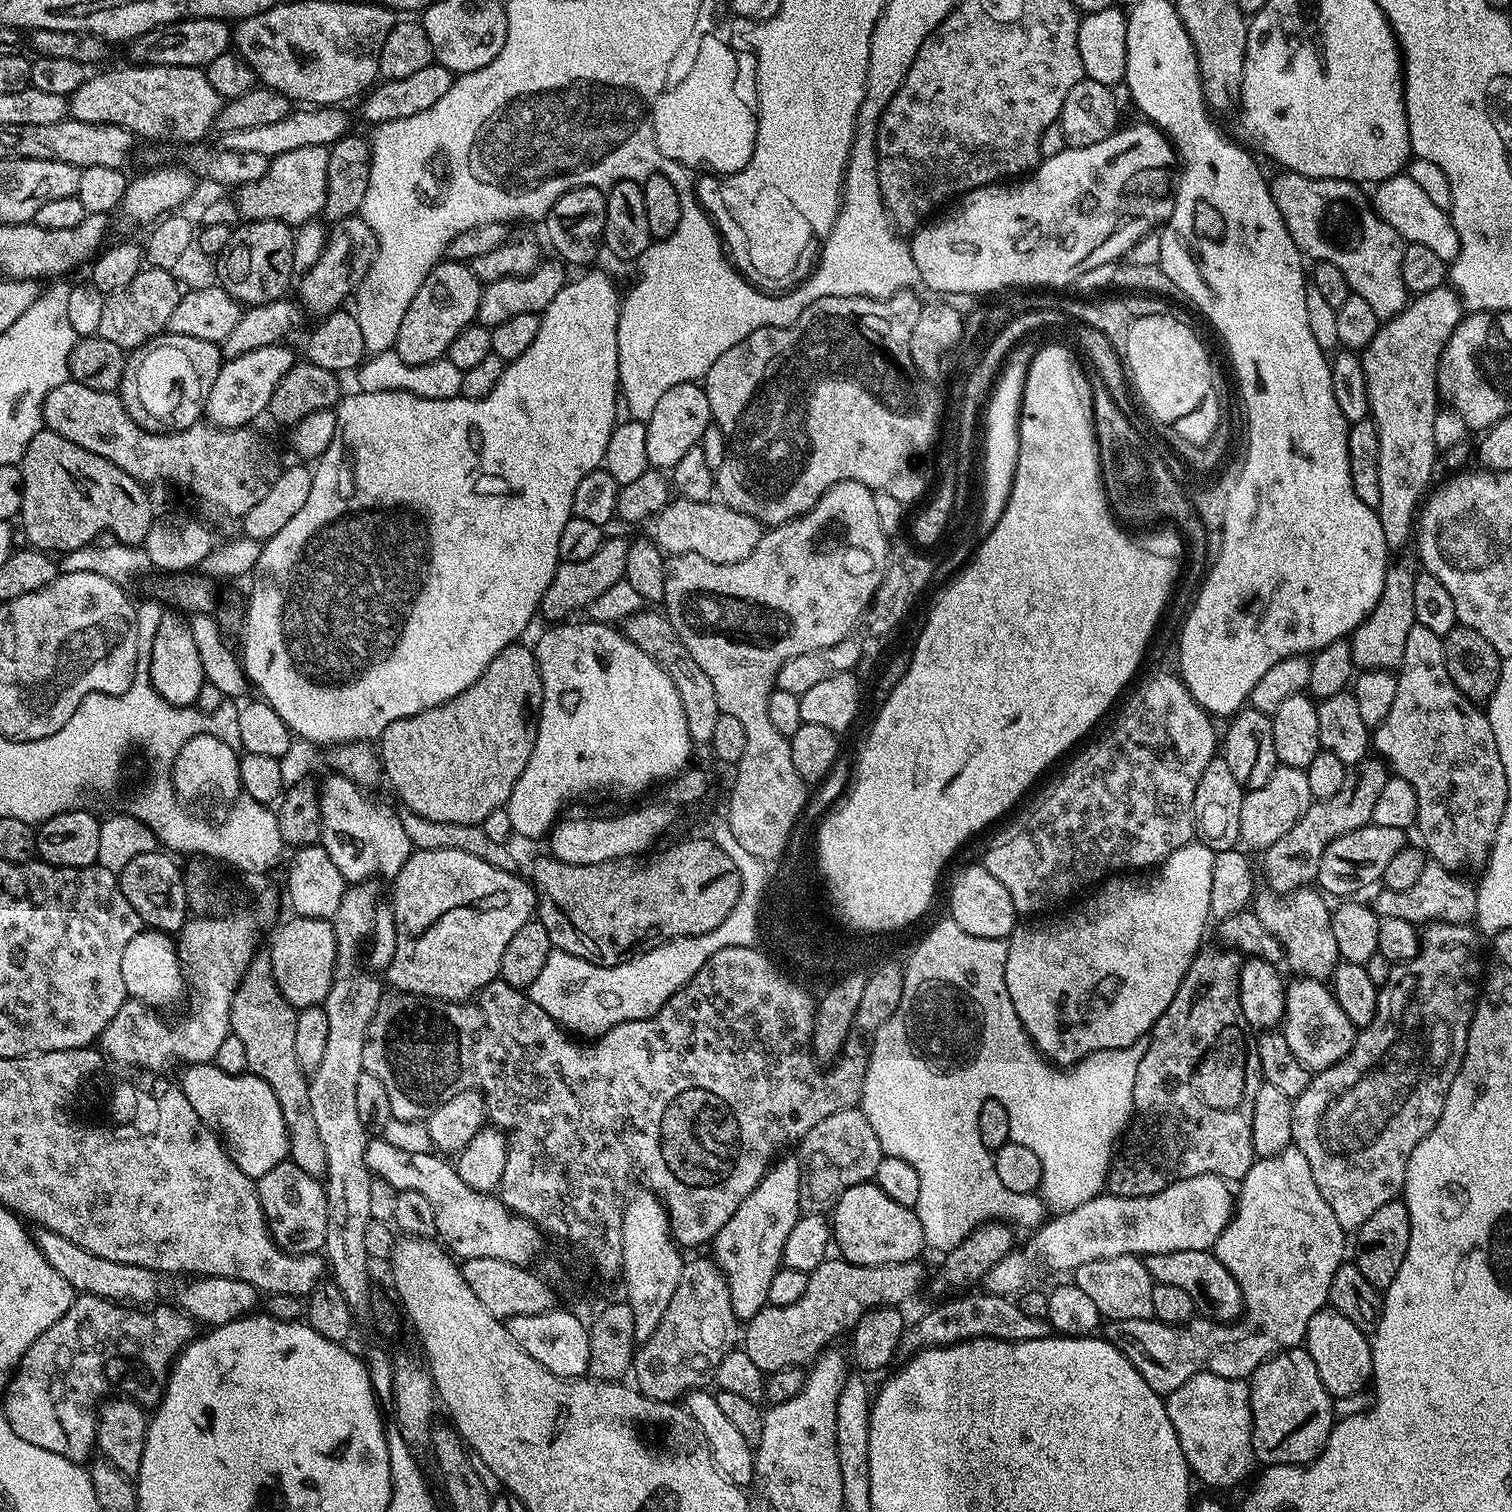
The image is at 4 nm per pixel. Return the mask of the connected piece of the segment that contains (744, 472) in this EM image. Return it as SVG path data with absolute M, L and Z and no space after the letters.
M912 290L896 292L889 296L887 300L875 300L869 296L831 296L830 298L818 298L818 302L814 302L810 306L806 306L806 310L802 310L802 314L794 323L789 324L786 328L759 328L754 330L754 334L750 334L746 338L742 338L742 342L738 342L738 346L730 346L730 350L726 350L726 354L722 354L722 358L718 358L718 362L714 362L714 366L710 366L710 370L704 376L702 387L706 398L710 398L710 410L712 411L713 421L718 425L721 434L724 436L724 457L722 458L722 466L715 469L716 474L716 492L719 499L726 506L730 506L734 510L738 510L742 514L746 514L750 518L754 518L762 526L775 526L777 524L785 524L787 520L799 520L802 514L806 514L818 502L818 498L822 498L822 494L826 494L826 490L830 490L830 486L834 486L843 480L853 480L854 482L862 482L866 487L871 488L873 492L885 492L898 498L904 505L911 505L911 500L916 500L924 492L924 472L920 469L920 463L924 460L924 455L932 448L932 443L936 440L936 431L940 428L940 411L944 408L944 400L940 397L940 392L936 389L937 385L933 381L925 380L923 376L917 372L912 365L912 351L910 351L910 334L914 334L914 322L918 322L918 314L922 307L922 300L916 297L917 293Z

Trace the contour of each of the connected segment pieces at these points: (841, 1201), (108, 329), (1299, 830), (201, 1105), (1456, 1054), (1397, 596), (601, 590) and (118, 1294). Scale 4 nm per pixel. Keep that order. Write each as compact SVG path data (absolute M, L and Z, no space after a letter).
M874 1182L850 1186L850 1190L838 1198L830 1212L830 1227L835 1247L840 1247L839 1255L850 1264L897 1264L917 1259L919 1252L926 1248L922 1222L915 1211L898 1206L898 1202L882 1194Z
M148 266L138 274L138 278L134 278L134 282L130 282L130 286L122 286L122 290L107 293L95 335L125 350L140 348L155 336L165 335L170 314L174 314L174 306L178 306L182 295L182 288L176 285L172 276L175 275L167 268Z
M1365 758L1346 774L1346 782L1342 782L1342 787L1331 798L1313 800L1306 814L1302 814L1302 818L1294 822L1294 827L1288 833L1282 834L1282 838L1278 838L1278 842L1274 842L1263 853L1267 887L1283 894L1311 885L1318 874L1318 862L1326 846L1330 846L1334 838L1372 823L1374 802L1378 802L1389 775L1390 769L1383 760Z
M214 1062L189 1064L183 1071L178 1087L186 1094L186 1102L194 1106L194 1114L200 1116L201 1122L220 1137L242 1174L259 1178L289 1159L282 1106L278 1106L274 1090L262 1078L251 1074L235 1076Z
M1429 924L1419 933L1416 956L1401 964L1394 964L1390 970L1390 978L1379 985L1376 993L1376 1013L1365 1028L1356 1033L1354 1046L1334 1066L1324 1068L1309 1079L1306 1090L1292 1101L1292 1143L1302 1154L1306 1154L1306 1162L1310 1162L1310 1174L1314 1178L1314 1186L1318 1186L1322 1198L1326 1198L1326 1206L1334 1210L1334 1218L1338 1218L1338 1226L1346 1234L1355 1234L1364 1225L1366 1218L1378 1210L1378 1206L1386 1206L1391 1200L1403 1193L1406 1166L1410 1162L1410 1154L1414 1154L1414 1146L1434 1130L1438 1118L1442 1114L1442 1106L1446 1102L1446 1094L1450 1094L1450 1082L1458 1074L1462 1066L1462 1058L1466 1054L1466 1038L1468 1027L1472 1021L1472 1009L1478 999L1478 989L1482 984L1482 973L1486 968L1485 953L1480 953L1481 933L1475 927L1466 924Z
M1404 556L1400 561L1389 563L1384 576L1382 594L1370 610L1370 614L1352 632L1350 643L1357 669L1370 670L1399 669L1402 654L1406 654L1406 634L1416 625L1414 614L1414 582L1418 575L1418 564L1415 559Z
M609 535L604 544L586 562L560 562L556 565L556 573L546 586L546 594L540 600L539 615L545 616L548 622L564 622L569 619L571 612L580 612L591 606L595 600L600 600L612 587L624 579L626 570L626 550L629 541L620 536Z
M37 1227L34 1239L46 1262L50 1262L50 1266L54 1266L54 1270L58 1270L58 1274L62 1274L77 1293L101 1296L125 1306L148 1306L159 1301L156 1299L160 1296L161 1277L149 1268L98 1258L98 1254L90 1254L82 1250L82 1246L74 1246L70 1238L62 1238L62 1234L54 1234L49 1228Z

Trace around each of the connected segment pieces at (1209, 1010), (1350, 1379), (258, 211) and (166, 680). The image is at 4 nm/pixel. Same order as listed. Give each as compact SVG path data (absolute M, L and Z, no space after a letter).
M1201 947L1190 962L1178 994L1174 994L1147 1037L1146 1054L1140 1056L1138 1078L1134 1078L1134 1115L1108 1166L1106 1188L1113 1196L1153 1196L1182 1178L1198 1174L1214 1174L1229 1182L1239 1182L1258 1159L1252 1127L1254 1098L1258 1098L1262 1073L1257 1037L1242 1014L1238 994L1242 956L1235 948L1208 947Z
M1322 1310L1310 1318L1306 1347L1314 1366L1318 1366L1318 1378L1333 1398L1363 1392L1369 1387L1372 1375L1372 1346L1369 1337L1350 1318L1335 1310Z
M302 146L302 150L271 157L266 174L258 182L235 189L234 199L241 217L245 221L280 220L289 226L313 223L323 213L326 202L327 166L328 148L322 146Z
M168 610L157 619L154 642L151 644L151 680L155 690L172 705L191 707L205 687L202 658L195 643L191 619L187 613Z

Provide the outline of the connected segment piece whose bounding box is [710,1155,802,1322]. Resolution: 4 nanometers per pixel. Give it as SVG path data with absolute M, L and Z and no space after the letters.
M795 1155L783 1156L765 1171L754 1190L746 1194L742 1206L734 1210L730 1222L726 1222L726 1226L722 1226L722 1230L718 1230L716 1237L710 1241L711 1259L726 1278L730 1306L740 1322L752 1320L754 1314L761 1312L768 1304L770 1278L774 1278L776 1271L782 1267L786 1237L802 1215L800 1162Z

